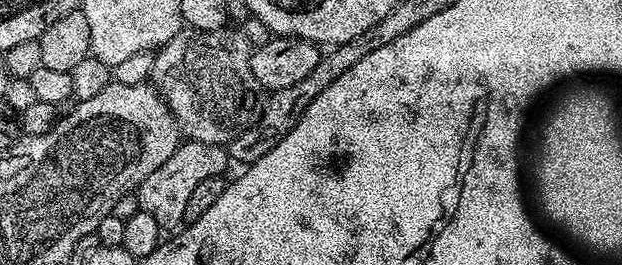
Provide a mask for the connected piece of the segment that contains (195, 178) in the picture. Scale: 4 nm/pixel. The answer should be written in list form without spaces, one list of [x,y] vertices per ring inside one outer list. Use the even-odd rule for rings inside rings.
[[[183,141],[176,148],[176,152],[172,152],[172,156],[168,156],[168,160],[164,160],[164,164],[156,168],[156,172],[152,172],[152,176],[148,176],[138,185],[137,205],[144,212],[148,212],[148,216],[153,216],[163,231],[173,231],[183,225],[188,208],[188,196],[192,196],[192,191],[204,180],[225,175],[226,165],[231,165],[231,162],[226,146]]]

